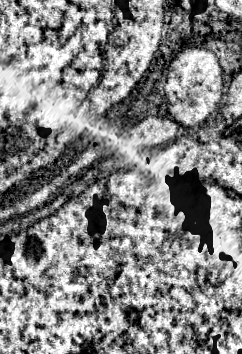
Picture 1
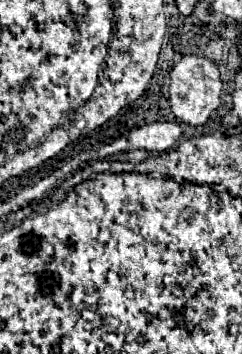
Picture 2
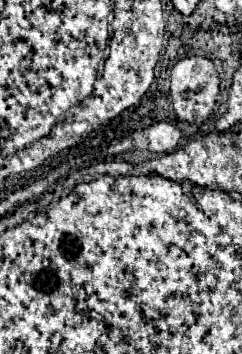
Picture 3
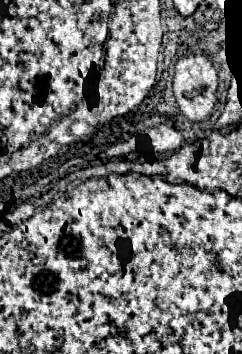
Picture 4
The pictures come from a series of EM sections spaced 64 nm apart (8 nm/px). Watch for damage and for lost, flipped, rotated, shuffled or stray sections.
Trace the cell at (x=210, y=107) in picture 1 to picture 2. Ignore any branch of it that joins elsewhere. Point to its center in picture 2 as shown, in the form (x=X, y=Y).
(x=197, y=90)

